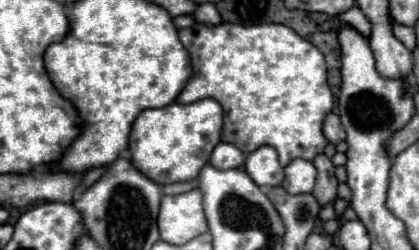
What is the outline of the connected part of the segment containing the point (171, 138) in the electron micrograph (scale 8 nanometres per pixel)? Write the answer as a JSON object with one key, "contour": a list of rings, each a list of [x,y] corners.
{"contour":[[[200,99],[188,105],[172,103],[160,109],[142,111],[130,133],[132,165],[156,183],[192,181],[198,177],[202,165],[208,163],[212,149],[220,143],[222,133],[222,105],[214,99]]]}

